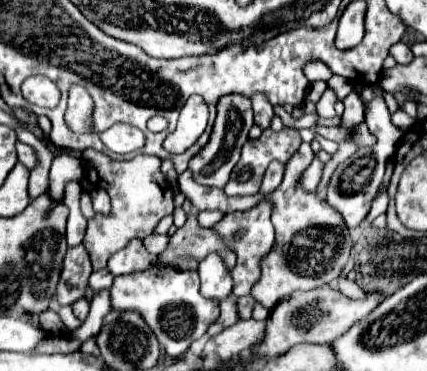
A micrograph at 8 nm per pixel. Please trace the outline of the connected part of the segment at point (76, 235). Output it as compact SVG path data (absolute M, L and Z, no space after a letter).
M64 198L62 202L68 206L70 216L68 216L68 228L66 228L66 238L68 238L68 246L76 246L82 242L84 238L84 230L86 230L86 218L80 212L80 198Z

